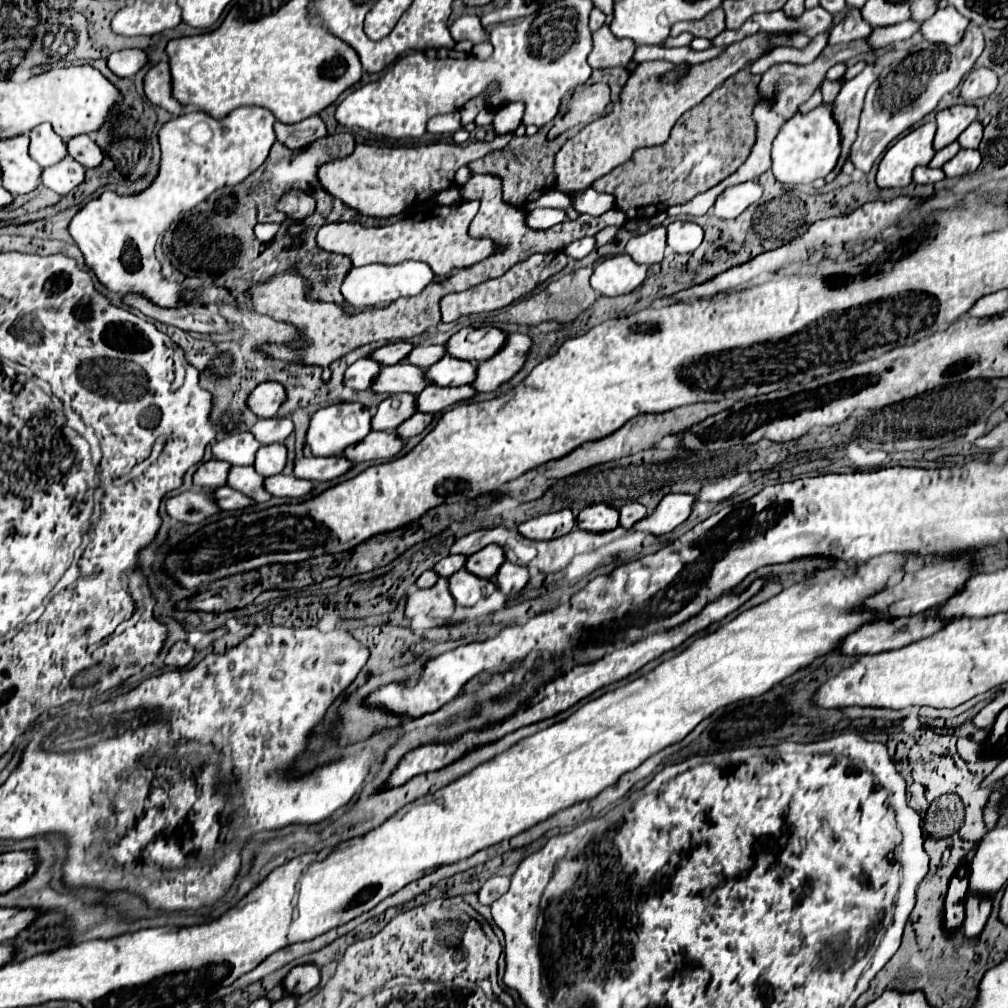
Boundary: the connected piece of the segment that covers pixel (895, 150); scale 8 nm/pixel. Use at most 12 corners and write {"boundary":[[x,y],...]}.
{"boundary":[[936,123],[898,139],[880,161],[878,187],[906,187],[934,157]]}

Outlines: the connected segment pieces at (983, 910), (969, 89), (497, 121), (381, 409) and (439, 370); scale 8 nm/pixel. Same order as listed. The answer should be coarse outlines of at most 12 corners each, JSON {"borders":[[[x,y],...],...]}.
{"borders":[[[968,895],[962,931],[966,937],[982,933],[990,915],[988,895]],[[976,67],[962,83],[966,103],[992,95],[998,75],[988,67]],[[522,101],[500,107],[494,129],[502,135],[514,131],[524,115]],[[390,395],[378,405],[374,431],[394,431],[416,413],[416,395]],[[444,355],[424,369],[438,387],[474,381],[470,361]]]}

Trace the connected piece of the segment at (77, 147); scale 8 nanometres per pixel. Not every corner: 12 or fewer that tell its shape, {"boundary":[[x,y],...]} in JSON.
{"boundary":[[90,135],[66,141],[68,155],[84,167],[102,161],[100,147]]}

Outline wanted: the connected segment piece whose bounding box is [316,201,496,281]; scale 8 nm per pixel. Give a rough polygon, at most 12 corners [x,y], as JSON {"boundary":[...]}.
{"boundary":[[478,201],[388,227],[326,223],[316,241],[354,267],[424,261],[442,281],[496,253],[472,239]]}

